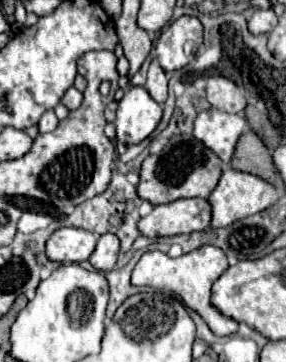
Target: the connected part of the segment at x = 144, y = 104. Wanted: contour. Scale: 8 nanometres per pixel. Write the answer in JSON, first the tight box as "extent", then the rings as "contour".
{"extent":[117,86,161,144],"contour":[[[131,86],[119,100],[117,108],[117,140],[123,144],[139,144],[161,122],[161,106],[143,86]]]}

